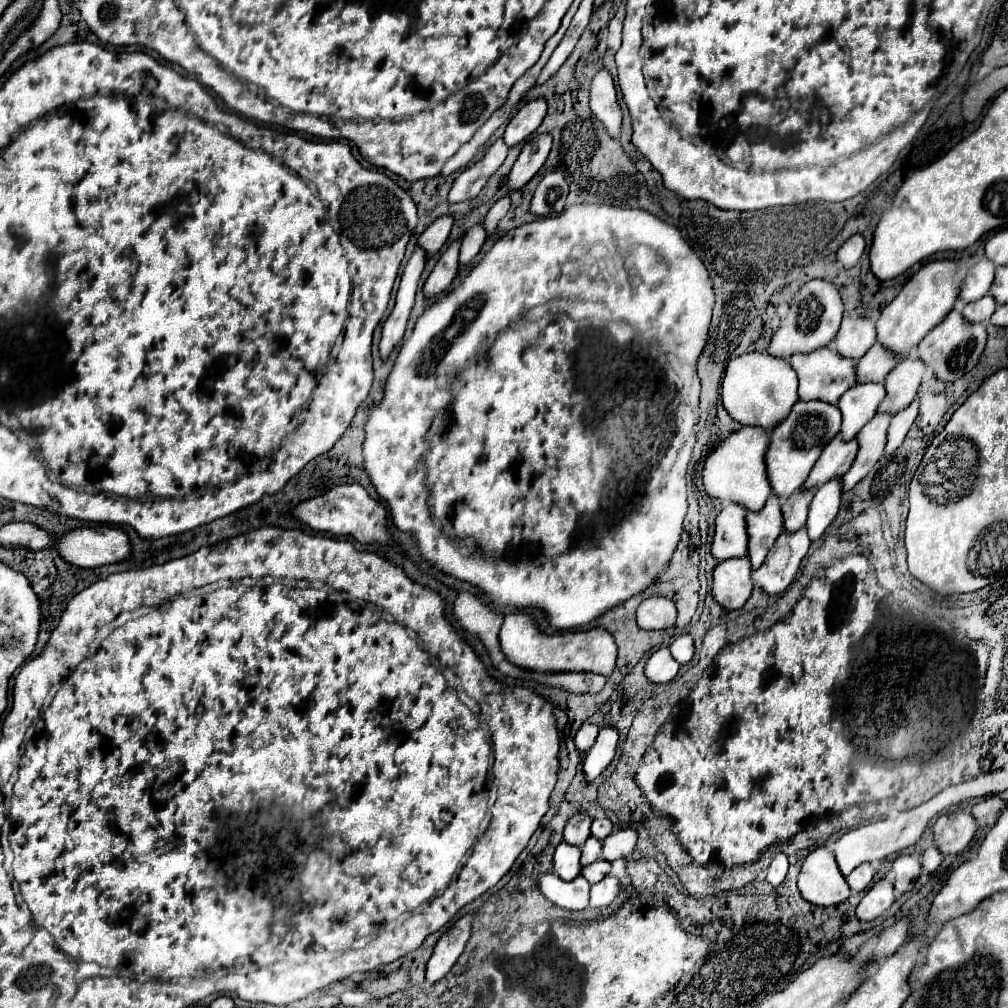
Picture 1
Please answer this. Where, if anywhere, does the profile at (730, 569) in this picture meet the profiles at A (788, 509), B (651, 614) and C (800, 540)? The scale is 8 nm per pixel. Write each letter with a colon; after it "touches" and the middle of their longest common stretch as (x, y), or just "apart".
A: apart
B: apart
C: touches (752, 577)

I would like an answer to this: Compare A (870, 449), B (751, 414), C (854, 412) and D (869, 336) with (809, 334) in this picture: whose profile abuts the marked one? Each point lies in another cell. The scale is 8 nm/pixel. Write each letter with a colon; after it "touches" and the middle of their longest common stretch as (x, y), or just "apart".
A: apart
B: touches (775, 356)
C: apart
D: touches (837, 331)

